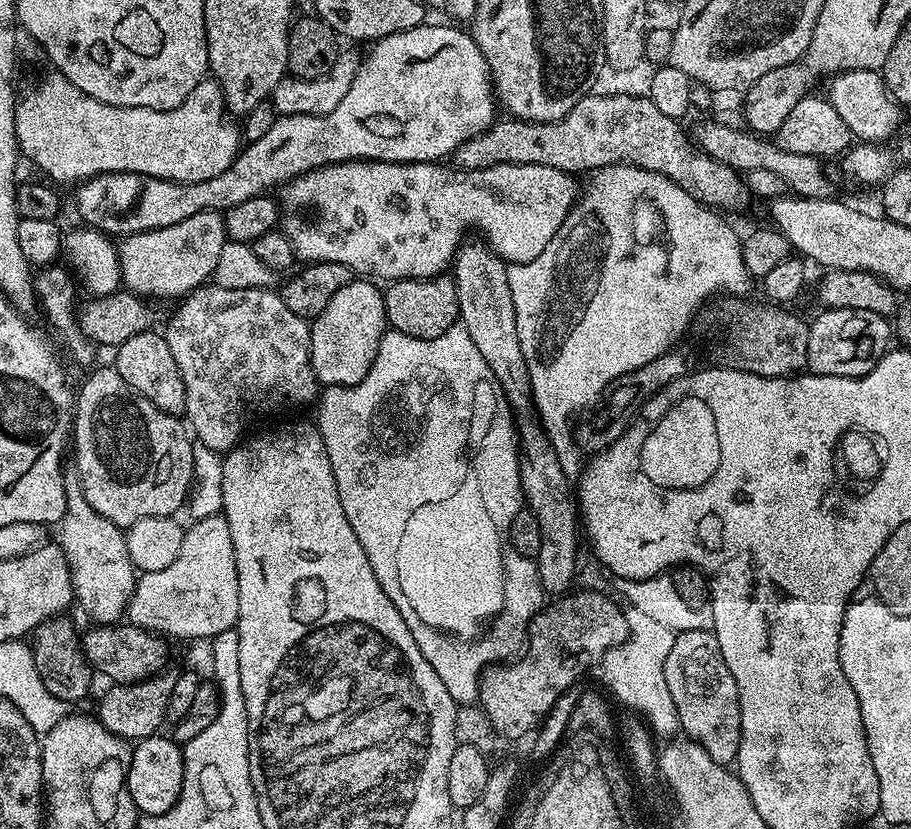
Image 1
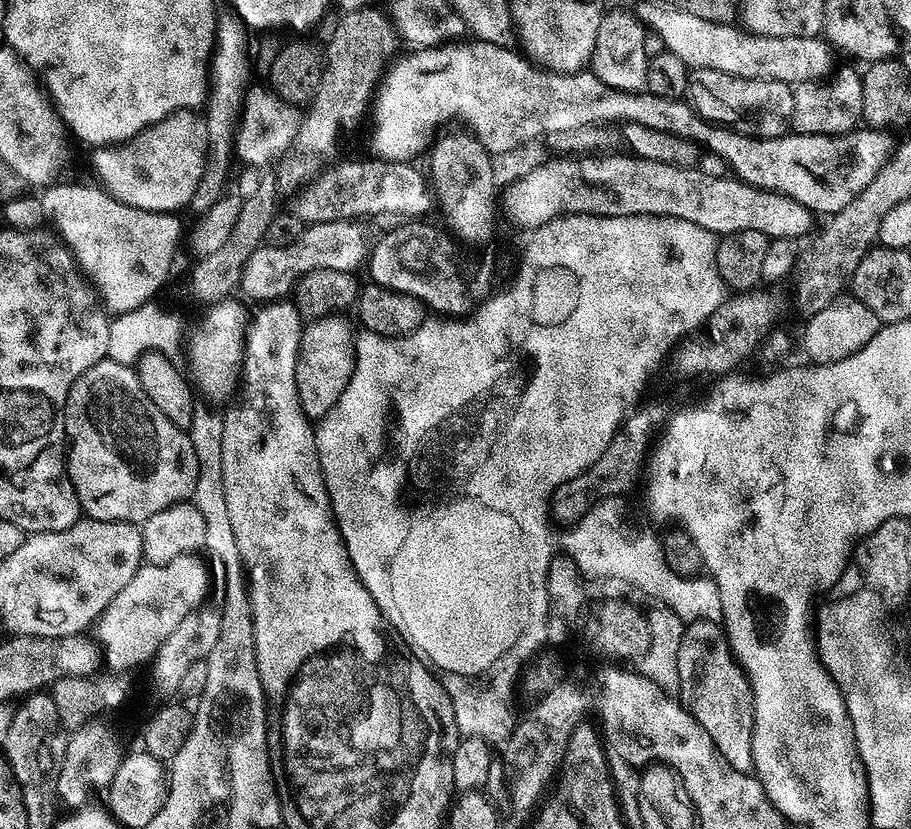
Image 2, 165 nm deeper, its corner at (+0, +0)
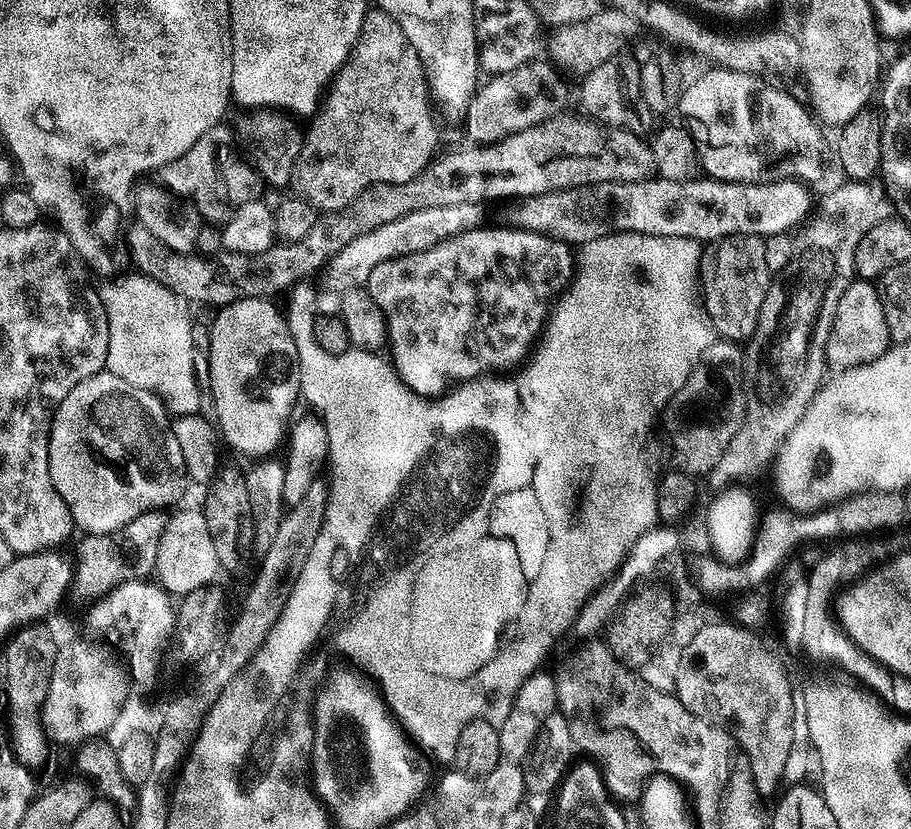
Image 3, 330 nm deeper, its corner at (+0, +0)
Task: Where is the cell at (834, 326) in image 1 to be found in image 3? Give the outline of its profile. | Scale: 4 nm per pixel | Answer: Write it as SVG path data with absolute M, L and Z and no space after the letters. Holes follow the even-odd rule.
M853 279L846 294L842 294L838 302L838 310L834 310L834 322L830 326L830 338L826 342L825 365L833 373L839 374L874 362L883 352L888 351L889 347L886 314L882 314L877 285L870 280Z

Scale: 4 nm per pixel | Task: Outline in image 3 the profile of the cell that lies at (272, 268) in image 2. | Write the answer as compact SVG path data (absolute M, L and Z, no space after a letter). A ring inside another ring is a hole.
M475 204L430 206L430 210L414 210L394 222L386 222L386 226L378 226L370 230L370 234L362 234L362 238L348 242L338 254L328 260L321 271L319 287L336 292L335 294L343 294L350 289L367 285L371 271L380 262L428 250L438 242L477 227L476 212L478 208Z

